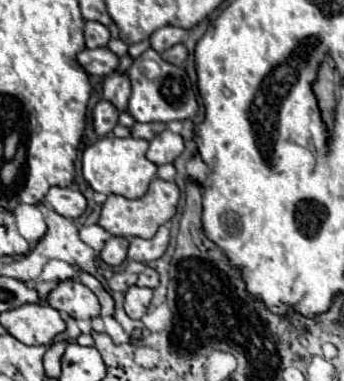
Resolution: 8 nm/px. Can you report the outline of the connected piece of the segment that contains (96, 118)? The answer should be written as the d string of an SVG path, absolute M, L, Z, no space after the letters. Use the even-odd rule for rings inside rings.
M100 101L94 107L92 113L92 125L94 125L94 133L98 137L104 137L106 133L110 133L114 129L114 125L118 123L118 111L108 103L108 101Z

